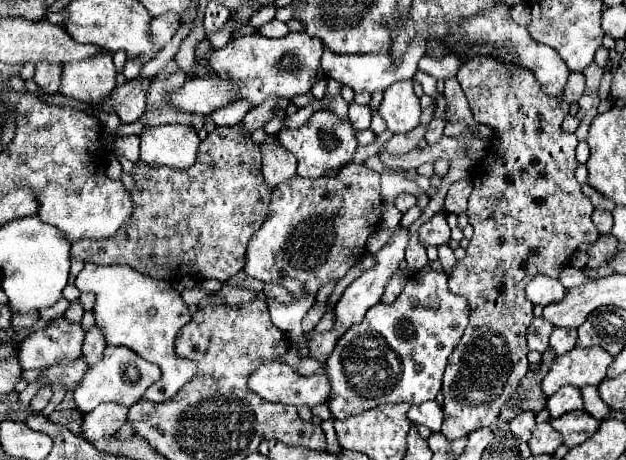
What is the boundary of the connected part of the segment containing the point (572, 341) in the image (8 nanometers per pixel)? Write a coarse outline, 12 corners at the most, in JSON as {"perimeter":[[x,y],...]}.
{"perimeter":[[554,328],[550,348],[562,356],[576,346],[574,328]]}

